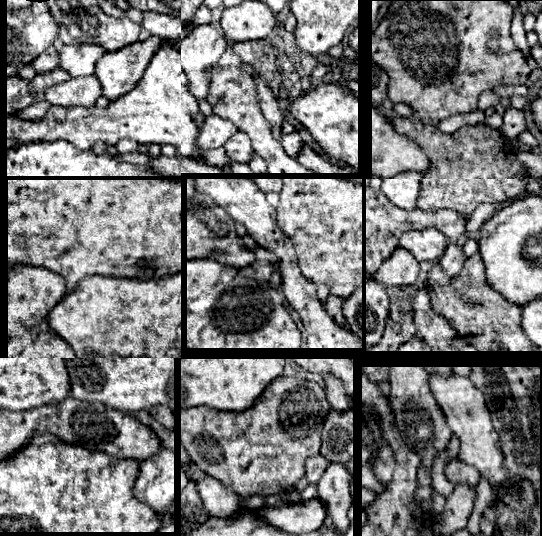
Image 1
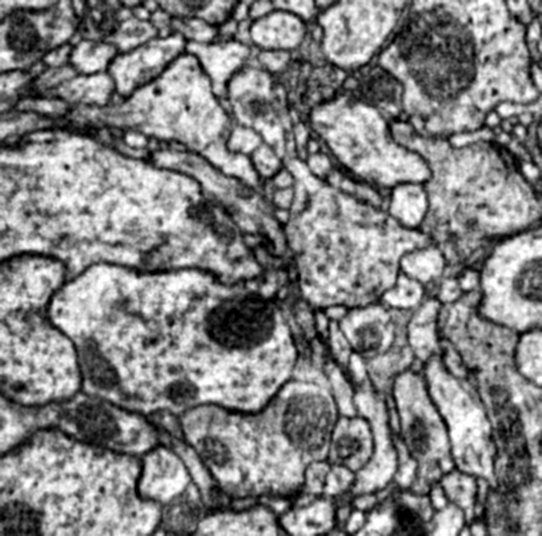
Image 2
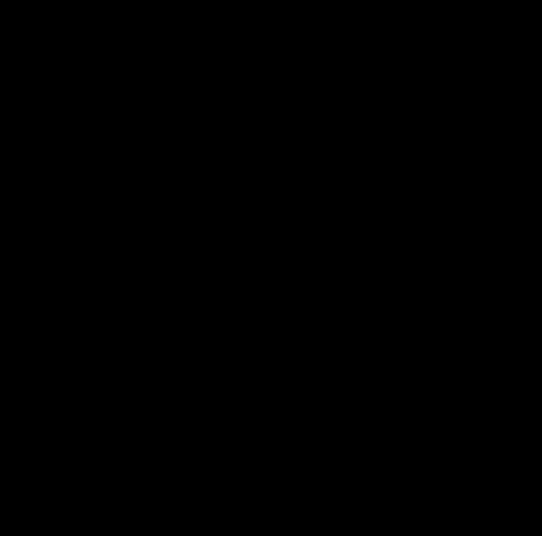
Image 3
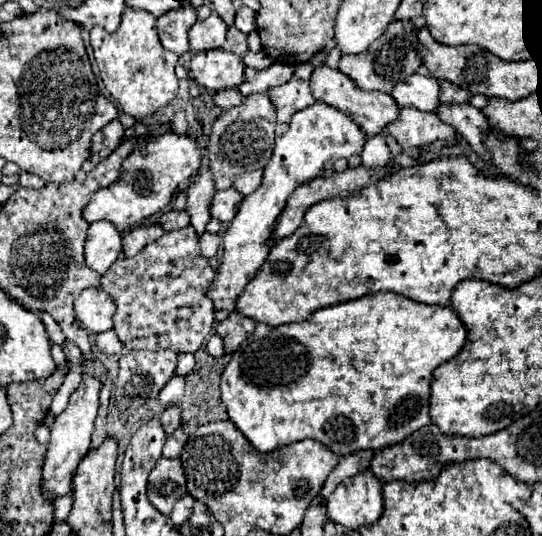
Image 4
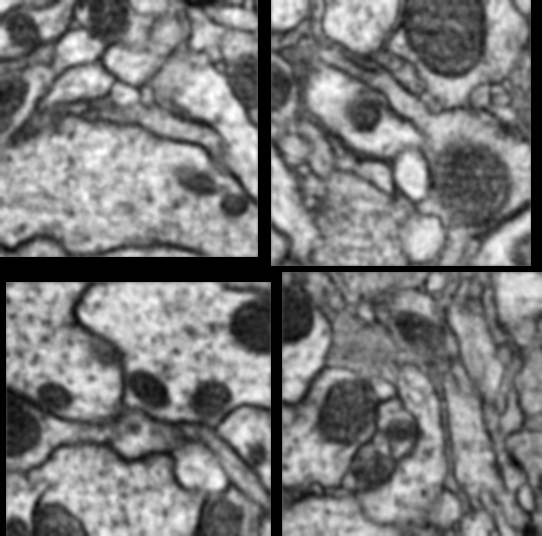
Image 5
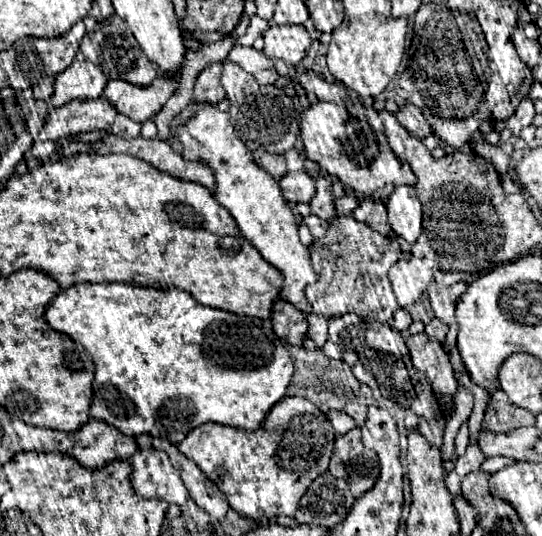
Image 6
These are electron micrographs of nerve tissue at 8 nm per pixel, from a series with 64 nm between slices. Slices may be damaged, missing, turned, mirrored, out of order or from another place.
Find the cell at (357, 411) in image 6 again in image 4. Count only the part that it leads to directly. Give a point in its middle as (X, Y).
(170, 420)

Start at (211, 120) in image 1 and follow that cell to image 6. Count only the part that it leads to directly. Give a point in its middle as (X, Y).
(274, 165)

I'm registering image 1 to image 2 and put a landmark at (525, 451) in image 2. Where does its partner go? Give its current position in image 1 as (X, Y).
(524, 438)

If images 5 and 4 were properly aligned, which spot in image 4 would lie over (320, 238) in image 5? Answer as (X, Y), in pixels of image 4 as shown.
(202, 298)

